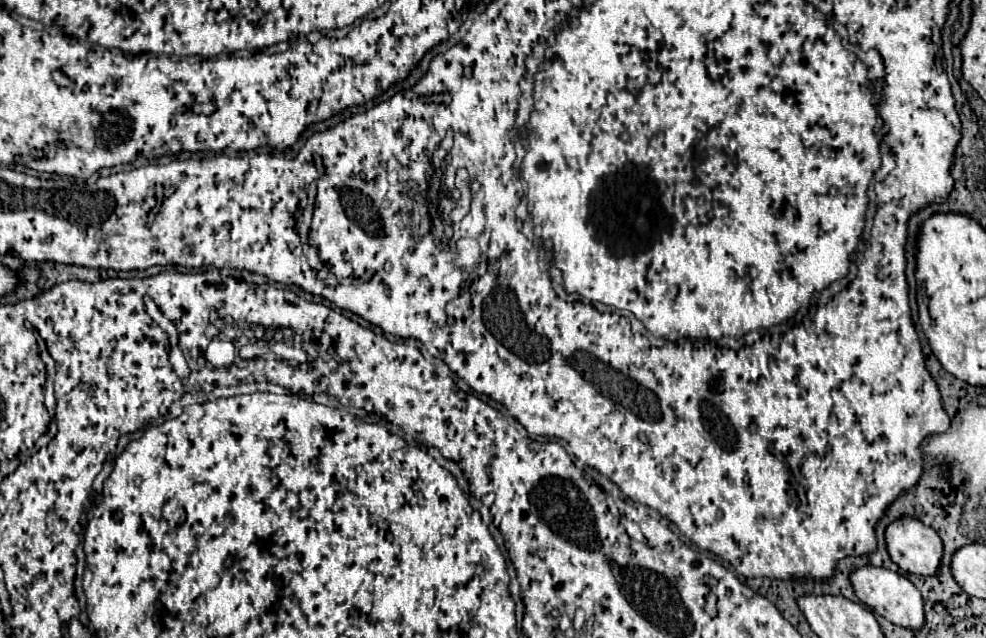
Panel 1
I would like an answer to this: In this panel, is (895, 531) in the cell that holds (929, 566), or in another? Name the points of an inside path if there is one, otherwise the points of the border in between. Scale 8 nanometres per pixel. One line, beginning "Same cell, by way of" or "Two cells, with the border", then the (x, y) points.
Same cell, by way of (928, 548)

